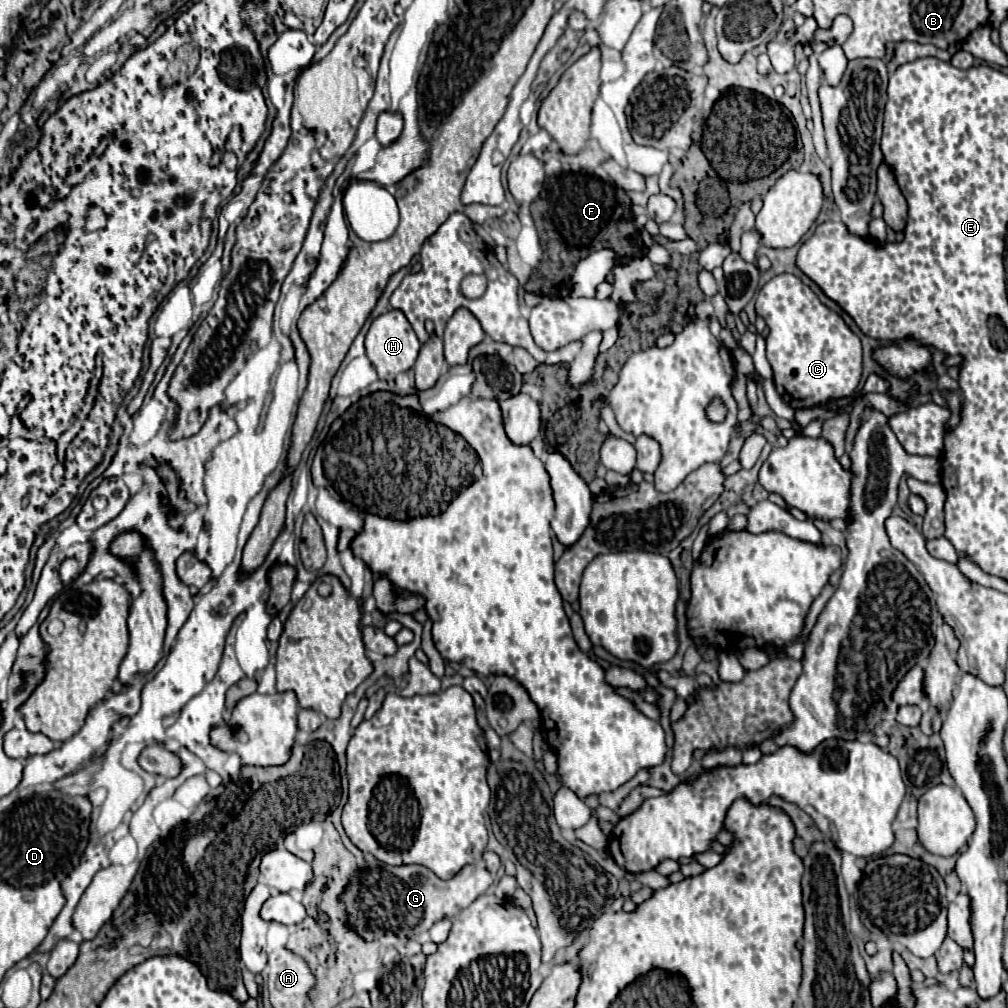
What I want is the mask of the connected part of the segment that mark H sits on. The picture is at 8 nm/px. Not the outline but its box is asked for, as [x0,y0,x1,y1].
[366,310,420,382]

